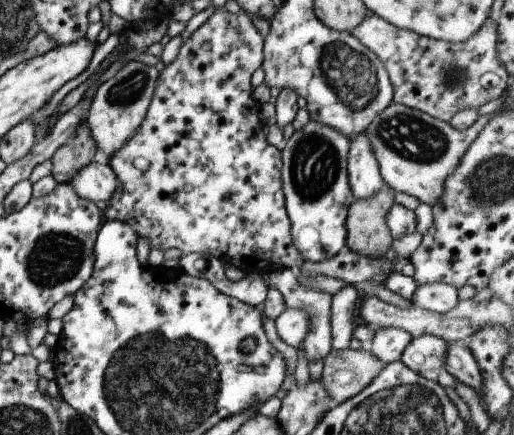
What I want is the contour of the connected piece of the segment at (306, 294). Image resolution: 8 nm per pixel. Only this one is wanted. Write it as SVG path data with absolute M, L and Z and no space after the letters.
M284 268L277 272L264 272L261 278L266 282L267 287L274 287L279 289L280 293L284 296L285 304L290 309L302 309L310 315L310 327L308 327L308 333L304 337L303 343L300 345L304 351L306 351L306 359L310 363L312 361L320 361L330 353L332 349L332 327L331 327L331 296L330 293L324 293L324 291L316 291L316 289L310 289L310 287L304 287L298 283L295 269Z

